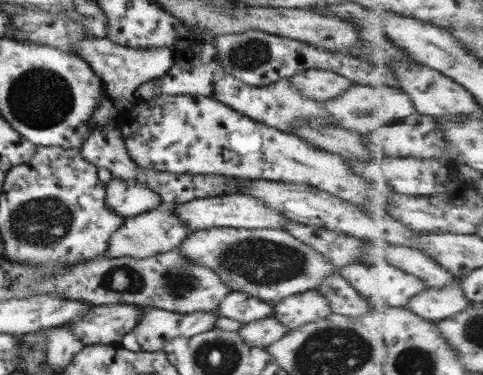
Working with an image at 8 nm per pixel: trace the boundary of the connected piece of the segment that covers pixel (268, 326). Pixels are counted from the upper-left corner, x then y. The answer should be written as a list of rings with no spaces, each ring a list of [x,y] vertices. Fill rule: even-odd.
[[[270,316],[241,324],[236,332],[248,345],[265,348],[280,339],[287,331],[284,324]]]

